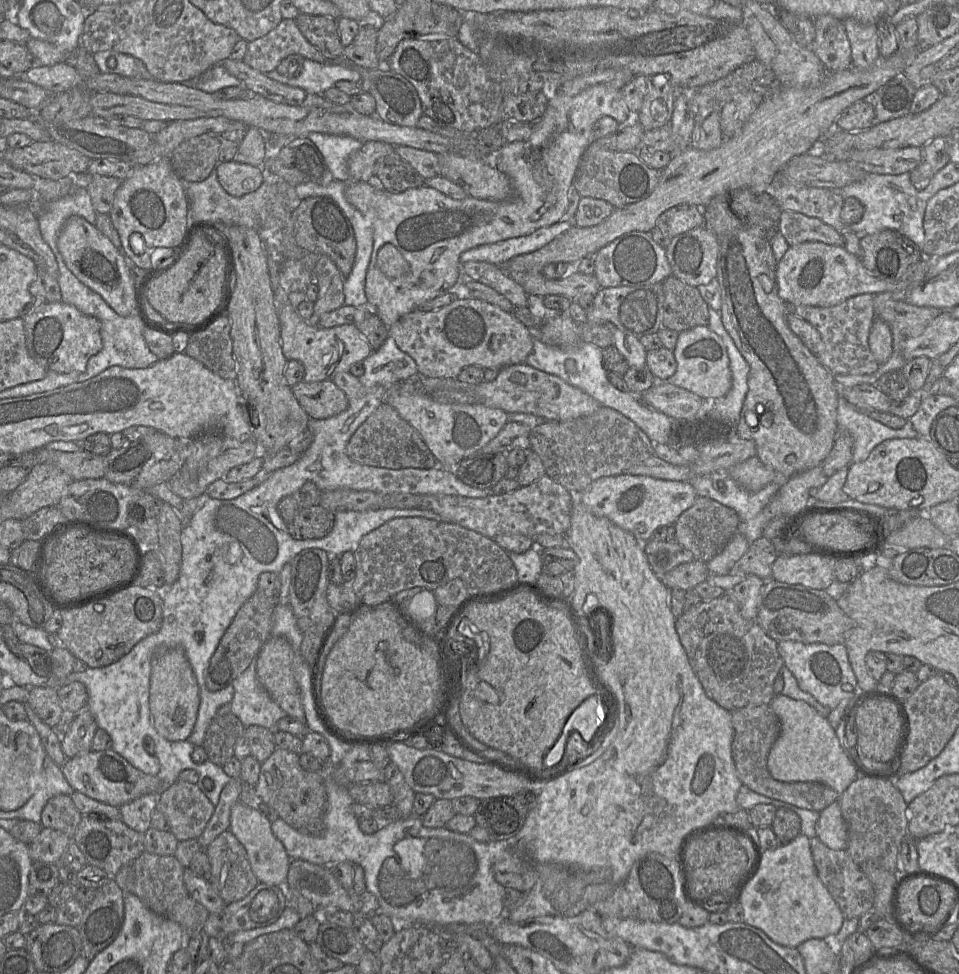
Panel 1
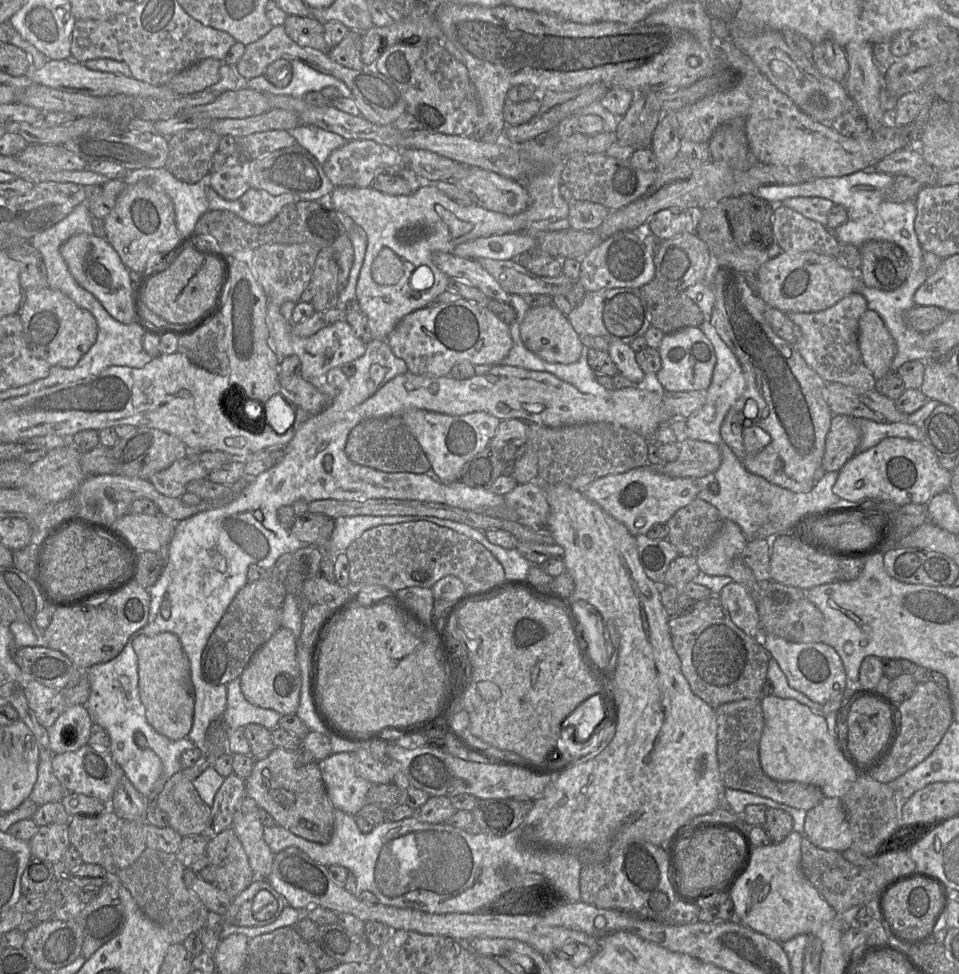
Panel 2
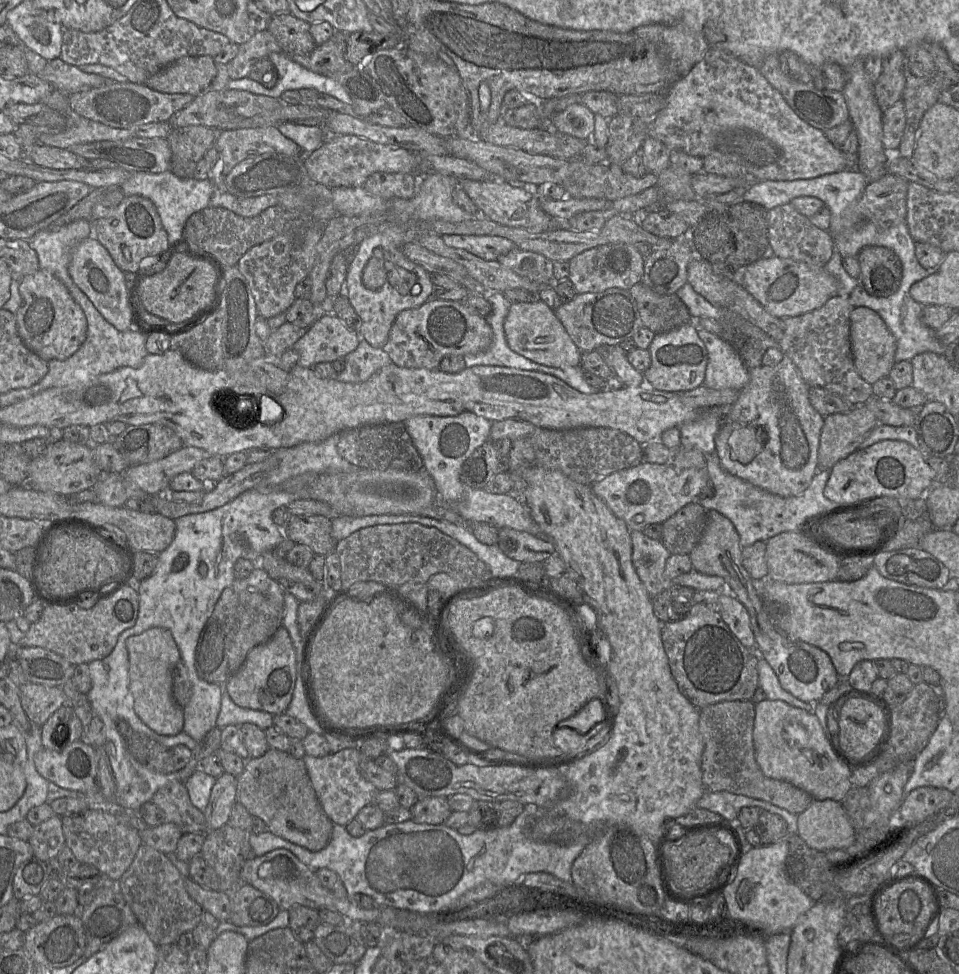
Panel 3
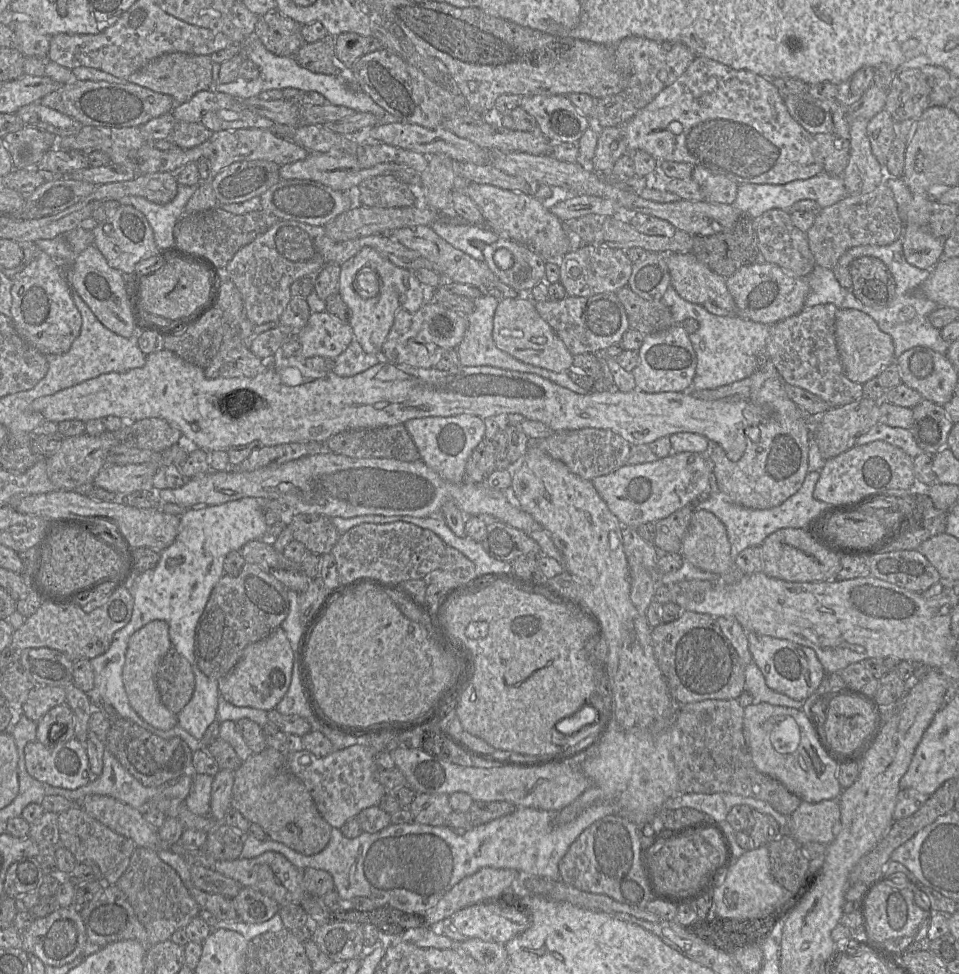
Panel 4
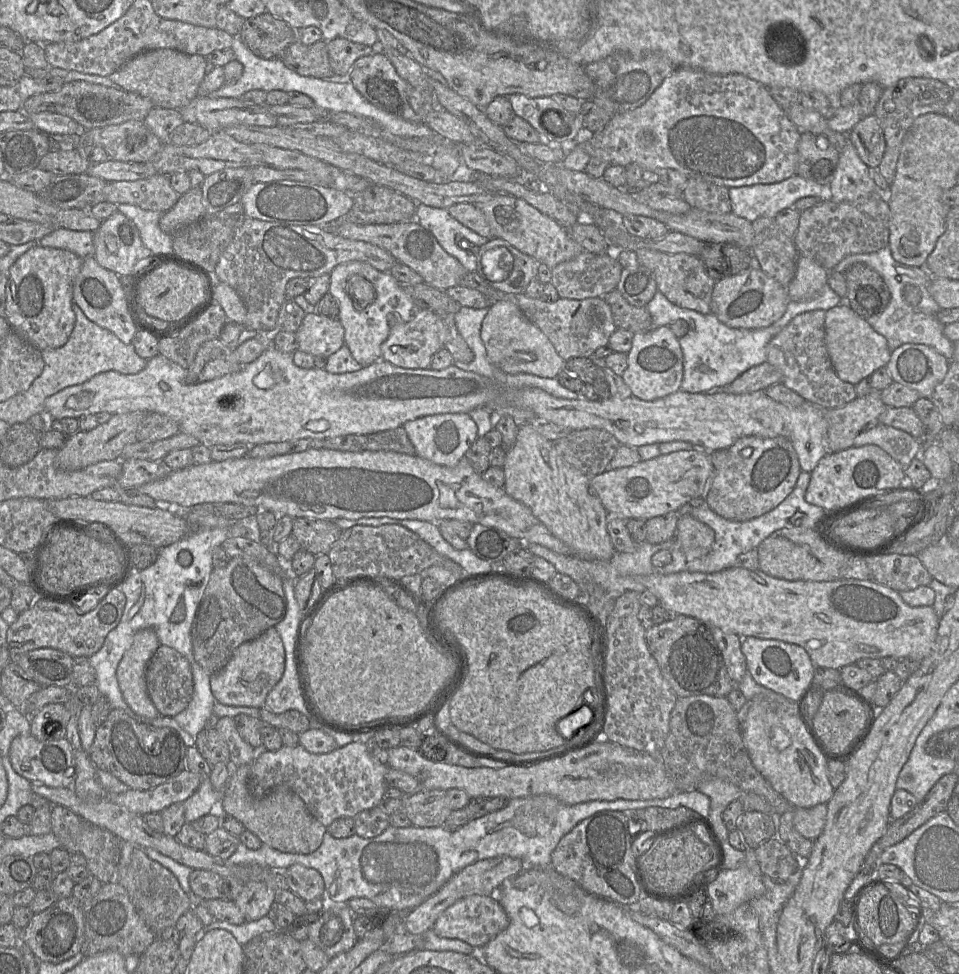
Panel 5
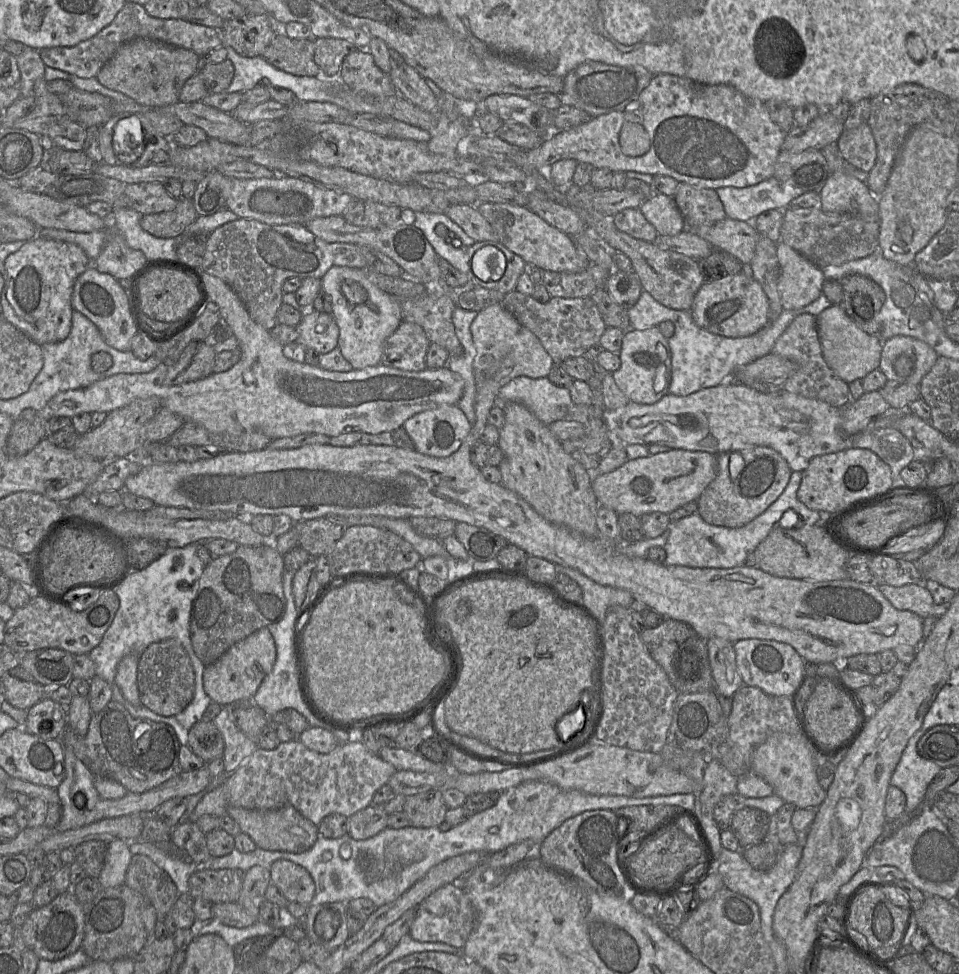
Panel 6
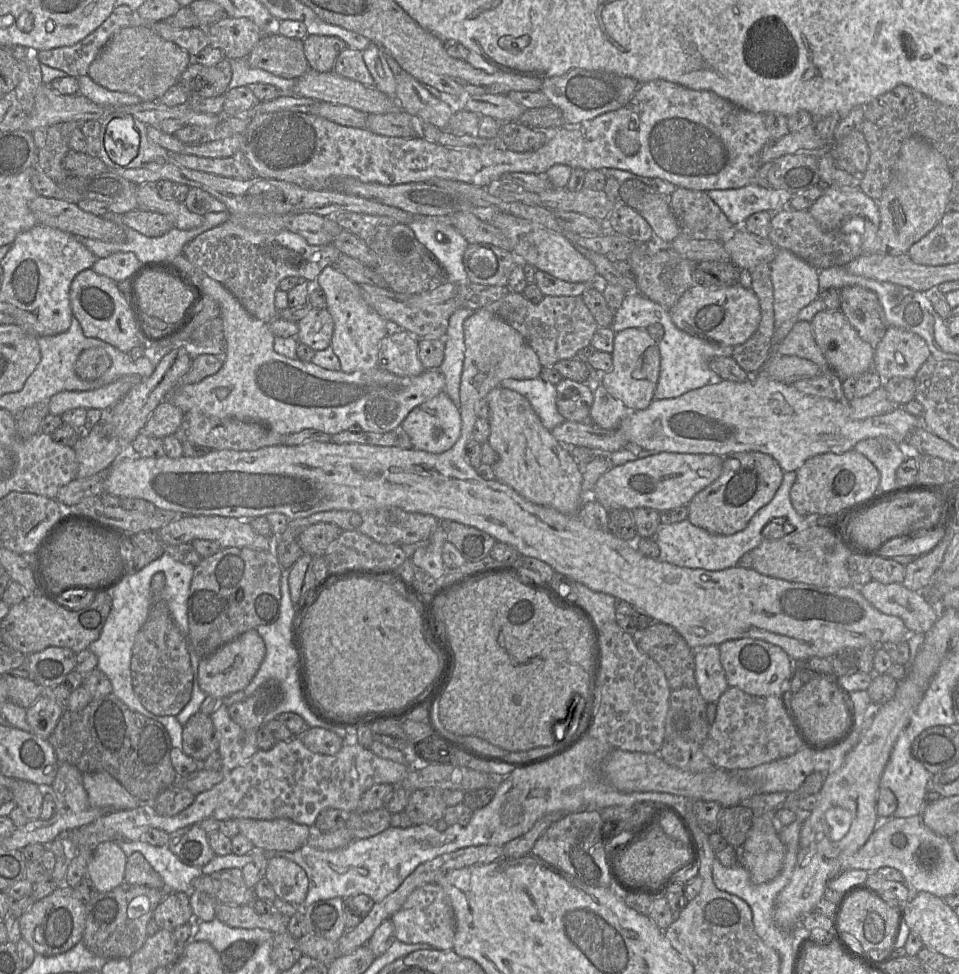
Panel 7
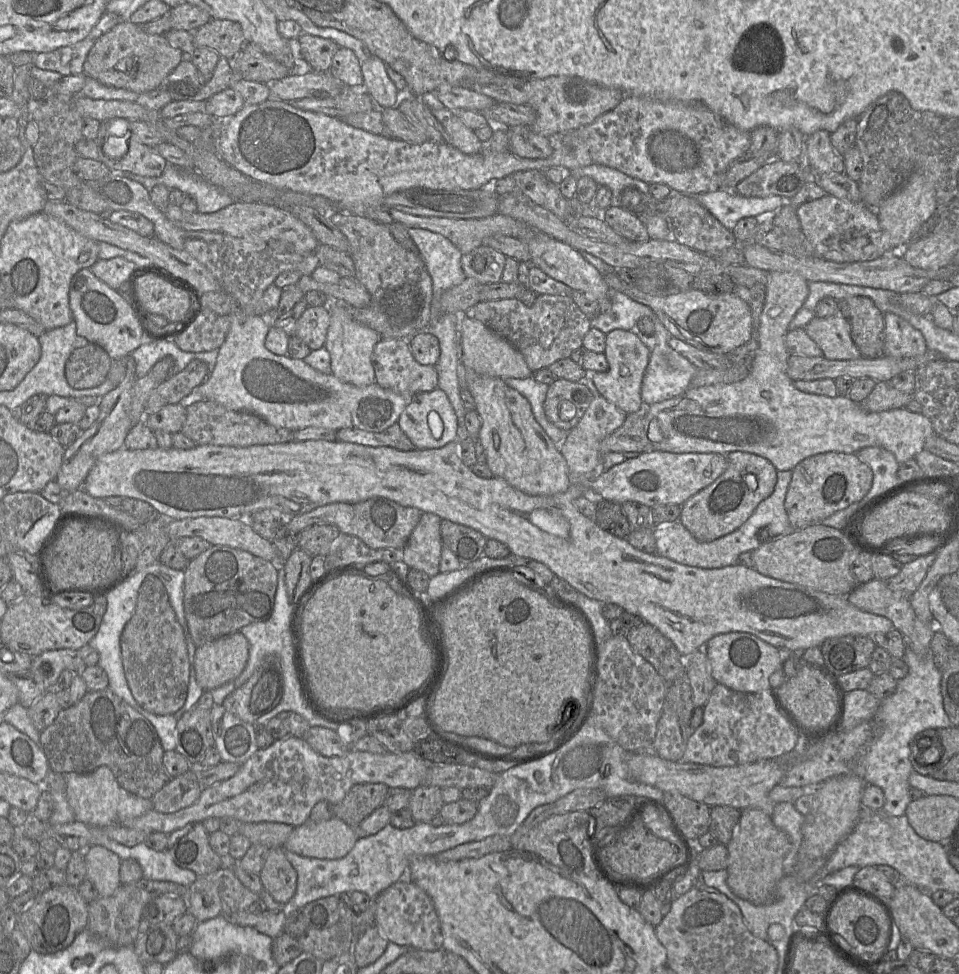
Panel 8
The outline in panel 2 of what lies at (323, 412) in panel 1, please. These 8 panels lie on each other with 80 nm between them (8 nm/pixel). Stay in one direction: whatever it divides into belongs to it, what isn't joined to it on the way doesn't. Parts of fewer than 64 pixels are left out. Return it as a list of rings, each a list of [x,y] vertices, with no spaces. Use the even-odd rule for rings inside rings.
[[[300,375],[279,376],[279,381],[280,395],[291,405],[303,409],[308,416],[322,412],[332,403],[328,396]]]

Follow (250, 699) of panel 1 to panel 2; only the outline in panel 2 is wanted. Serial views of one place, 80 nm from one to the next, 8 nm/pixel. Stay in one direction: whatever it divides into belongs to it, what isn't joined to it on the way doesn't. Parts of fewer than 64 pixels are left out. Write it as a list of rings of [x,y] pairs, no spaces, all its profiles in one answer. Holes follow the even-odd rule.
[[[239,678],[227,685],[227,705],[223,718],[231,728],[244,728],[248,724],[260,724],[269,730],[278,726],[281,714],[249,703],[241,690]]]

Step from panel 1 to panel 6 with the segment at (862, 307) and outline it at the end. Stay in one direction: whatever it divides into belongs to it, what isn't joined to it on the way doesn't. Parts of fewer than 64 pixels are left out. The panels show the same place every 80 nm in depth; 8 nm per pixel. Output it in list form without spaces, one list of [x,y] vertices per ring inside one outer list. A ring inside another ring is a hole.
[[[809,313],[797,316],[777,339],[772,352],[798,364],[797,372],[784,383],[786,391],[822,400],[836,408],[844,408],[850,402],[848,383],[833,372],[823,357],[817,316]]]

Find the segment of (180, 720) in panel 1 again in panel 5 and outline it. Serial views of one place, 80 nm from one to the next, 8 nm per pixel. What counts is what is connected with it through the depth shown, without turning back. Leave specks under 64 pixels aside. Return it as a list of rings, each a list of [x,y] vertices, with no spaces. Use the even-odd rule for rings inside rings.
[[[154,629],[139,630],[116,670],[125,702],[134,713],[146,718],[160,716],[148,694],[145,677],[147,665],[160,645]]]

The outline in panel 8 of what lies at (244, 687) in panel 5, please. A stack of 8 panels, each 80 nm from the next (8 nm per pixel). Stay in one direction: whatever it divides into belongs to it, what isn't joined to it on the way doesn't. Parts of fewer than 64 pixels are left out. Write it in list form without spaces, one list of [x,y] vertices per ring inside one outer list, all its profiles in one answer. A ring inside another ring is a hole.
[[[240,632],[197,647],[194,667],[200,687],[211,691],[234,681],[247,665],[249,648],[247,638]]]

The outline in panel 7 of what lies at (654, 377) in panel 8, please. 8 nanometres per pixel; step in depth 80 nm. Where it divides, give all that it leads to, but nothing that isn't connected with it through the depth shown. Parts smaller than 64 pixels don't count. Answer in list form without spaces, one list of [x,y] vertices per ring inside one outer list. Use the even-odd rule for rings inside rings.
[[[667,316],[659,318],[658,323],[664,327],[665,333],[658,341],[661,364],[654,394],[655,400],[677,398],[689,391],[721,381],[710,369],[709,363],[716,357],[732,357],[734,347],[716,345],[692,336],[677,328],[672,319],[668,320]]]

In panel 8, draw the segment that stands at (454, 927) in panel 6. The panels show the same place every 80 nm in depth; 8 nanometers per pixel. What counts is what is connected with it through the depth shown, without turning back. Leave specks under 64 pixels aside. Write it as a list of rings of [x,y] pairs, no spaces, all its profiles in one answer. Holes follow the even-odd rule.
[[[398,881],[373,899],[374,926],[389,943],[409,950],[439,951],[443,948],[441,924],[429,895],[413,882]]]

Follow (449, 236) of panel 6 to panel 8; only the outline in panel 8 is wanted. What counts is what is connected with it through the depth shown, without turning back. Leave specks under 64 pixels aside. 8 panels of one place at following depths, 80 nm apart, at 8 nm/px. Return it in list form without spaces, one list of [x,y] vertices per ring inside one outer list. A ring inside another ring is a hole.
[[[408,228],[408,233],[431,276],[433,299],[467,278],[461,266],[463,254],[449,239],[421,228]]]

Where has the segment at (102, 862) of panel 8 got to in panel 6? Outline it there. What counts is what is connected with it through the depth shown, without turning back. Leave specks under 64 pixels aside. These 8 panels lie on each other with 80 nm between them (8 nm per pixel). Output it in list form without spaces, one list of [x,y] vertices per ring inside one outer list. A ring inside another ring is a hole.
[[[121,839],[108,843],[104,865],[97,878],[102,888],[125,884],[126,872],[132,857],[129,843]]]

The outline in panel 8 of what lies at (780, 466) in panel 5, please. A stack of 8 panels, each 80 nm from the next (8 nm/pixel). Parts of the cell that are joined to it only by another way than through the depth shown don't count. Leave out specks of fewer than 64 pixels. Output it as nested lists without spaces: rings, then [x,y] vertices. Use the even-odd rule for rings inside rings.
[[[741,451],[724,455],[727,469],[712,484],[689,498],[681,507],[679,521],[700,542],[711,542],[739,529],[753,514],[757,506],[774,491],[778,470],[766,458]]]

